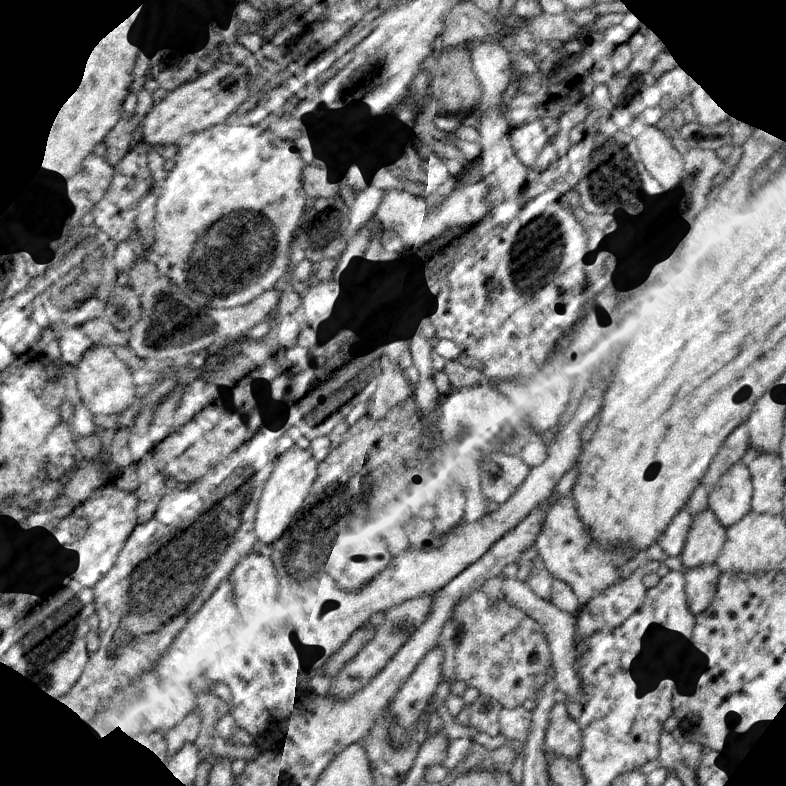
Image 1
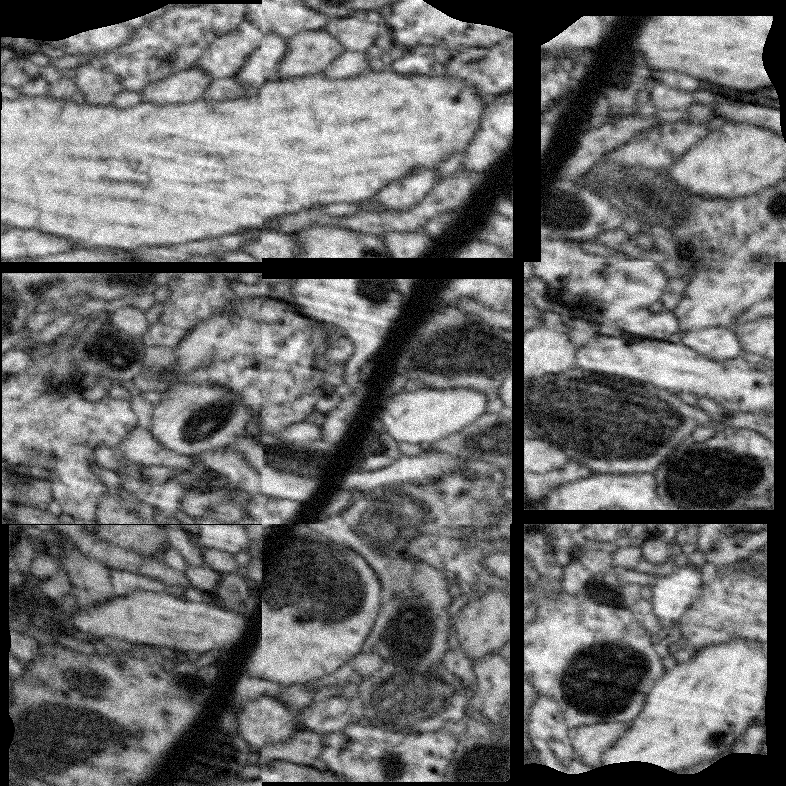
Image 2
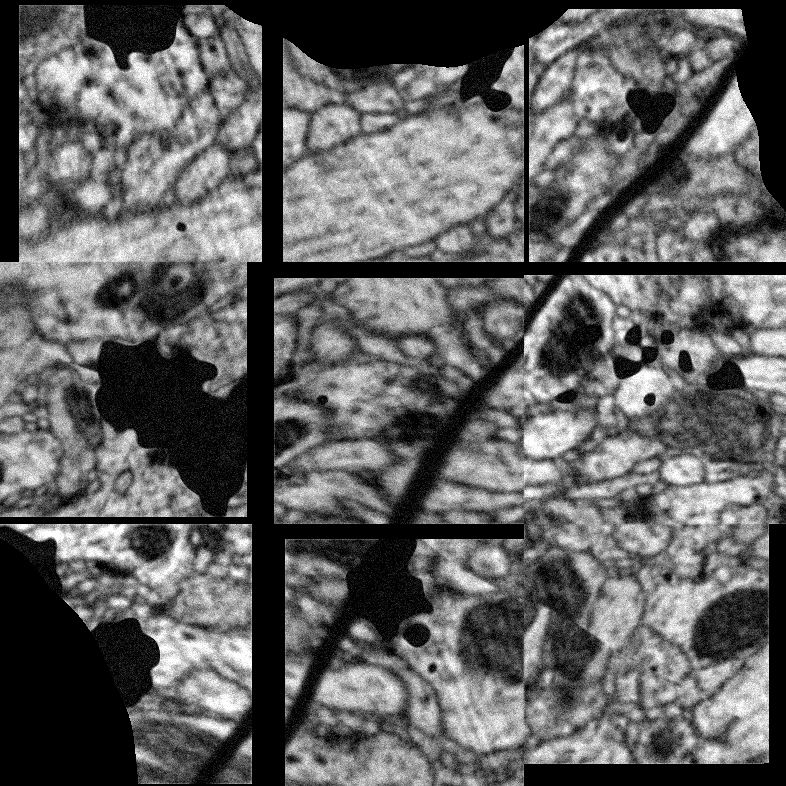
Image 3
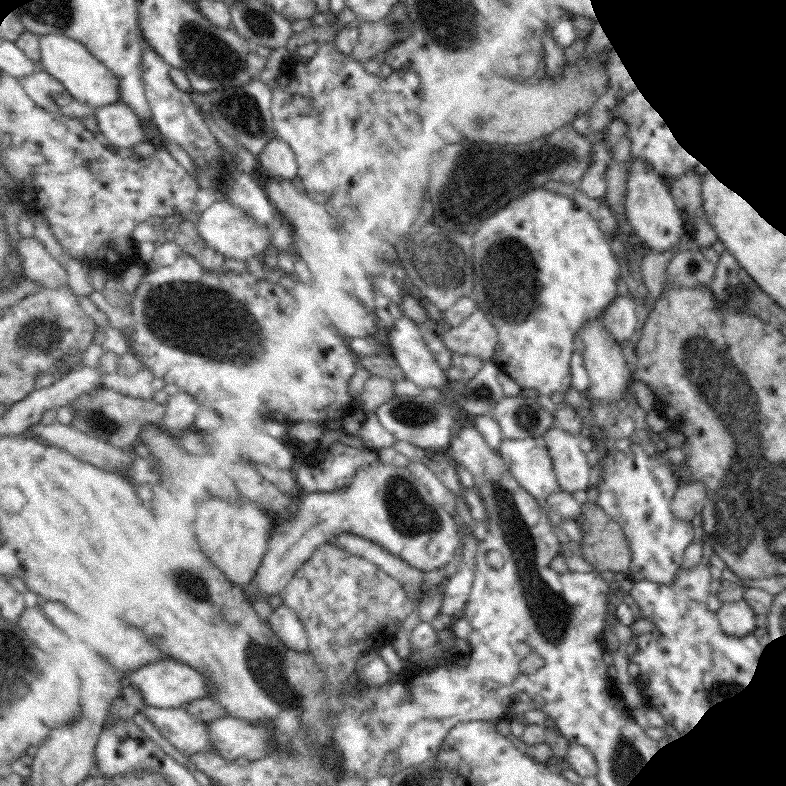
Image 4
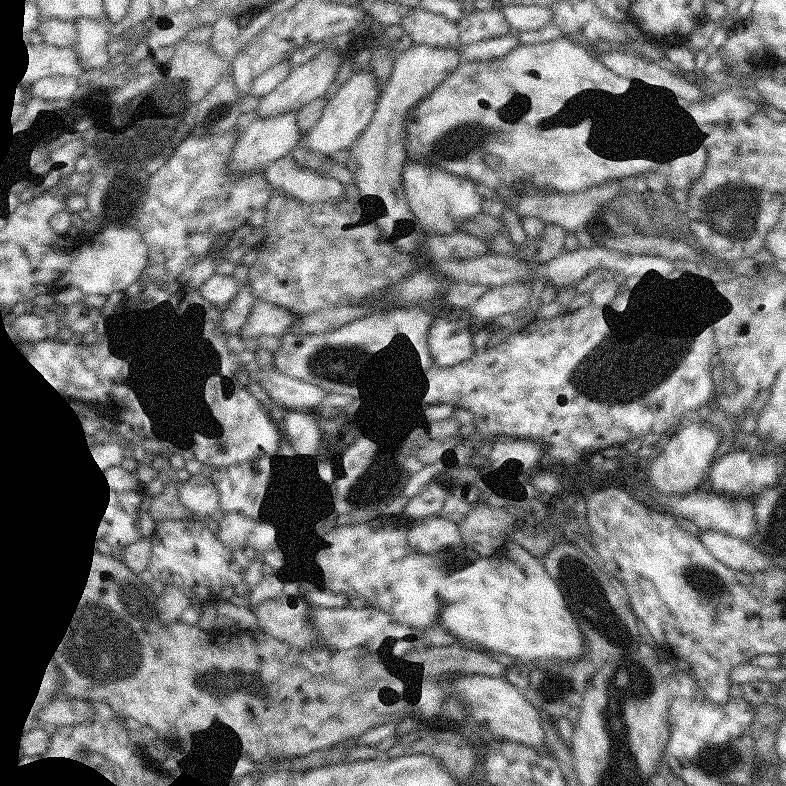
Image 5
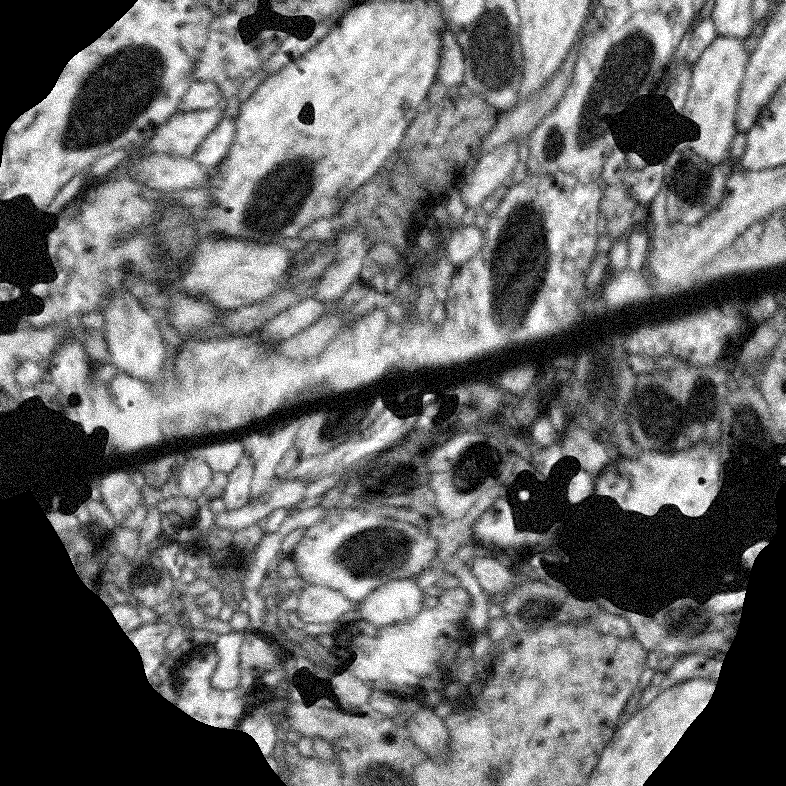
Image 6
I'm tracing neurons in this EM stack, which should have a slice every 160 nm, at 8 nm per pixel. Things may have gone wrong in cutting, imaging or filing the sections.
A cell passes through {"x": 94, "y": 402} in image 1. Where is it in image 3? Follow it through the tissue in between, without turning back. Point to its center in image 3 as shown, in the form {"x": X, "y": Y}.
{"x": 618, "y": 611}

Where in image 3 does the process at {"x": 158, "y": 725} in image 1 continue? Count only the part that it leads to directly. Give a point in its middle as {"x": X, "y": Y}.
{"x": 784, "y": 343}

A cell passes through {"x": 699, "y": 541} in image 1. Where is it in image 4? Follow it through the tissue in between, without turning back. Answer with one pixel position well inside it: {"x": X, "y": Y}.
{"x": 127, "y": 648}

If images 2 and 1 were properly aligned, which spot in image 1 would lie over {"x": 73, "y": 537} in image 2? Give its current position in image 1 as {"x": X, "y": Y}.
{"x": 482, "y": 31}

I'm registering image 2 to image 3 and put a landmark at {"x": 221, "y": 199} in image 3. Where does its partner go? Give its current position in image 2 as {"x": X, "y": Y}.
{"x": 172, "y": 128}

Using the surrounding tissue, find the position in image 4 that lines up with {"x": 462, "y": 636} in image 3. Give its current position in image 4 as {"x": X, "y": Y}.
{"x": 530, "y": 334}

